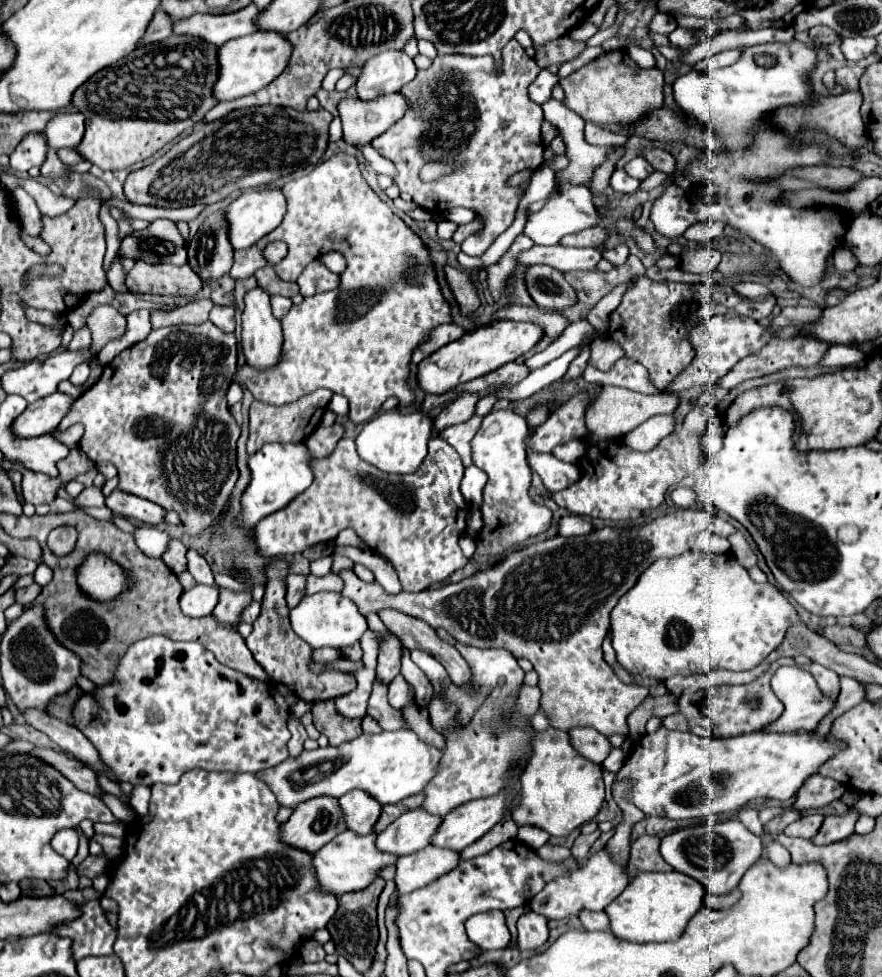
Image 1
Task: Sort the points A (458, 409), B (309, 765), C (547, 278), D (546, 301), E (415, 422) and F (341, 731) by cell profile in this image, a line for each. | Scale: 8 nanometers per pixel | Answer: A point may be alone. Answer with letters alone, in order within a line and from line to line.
A
B
C D
E
F

